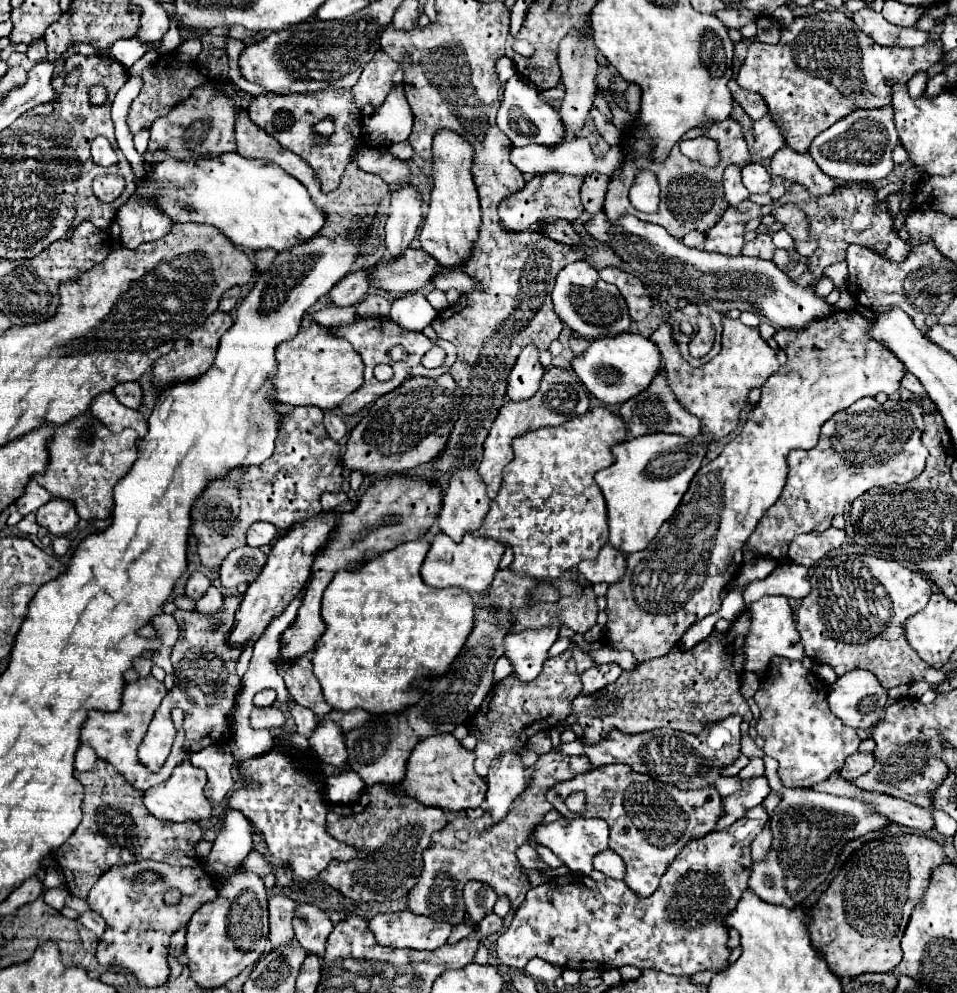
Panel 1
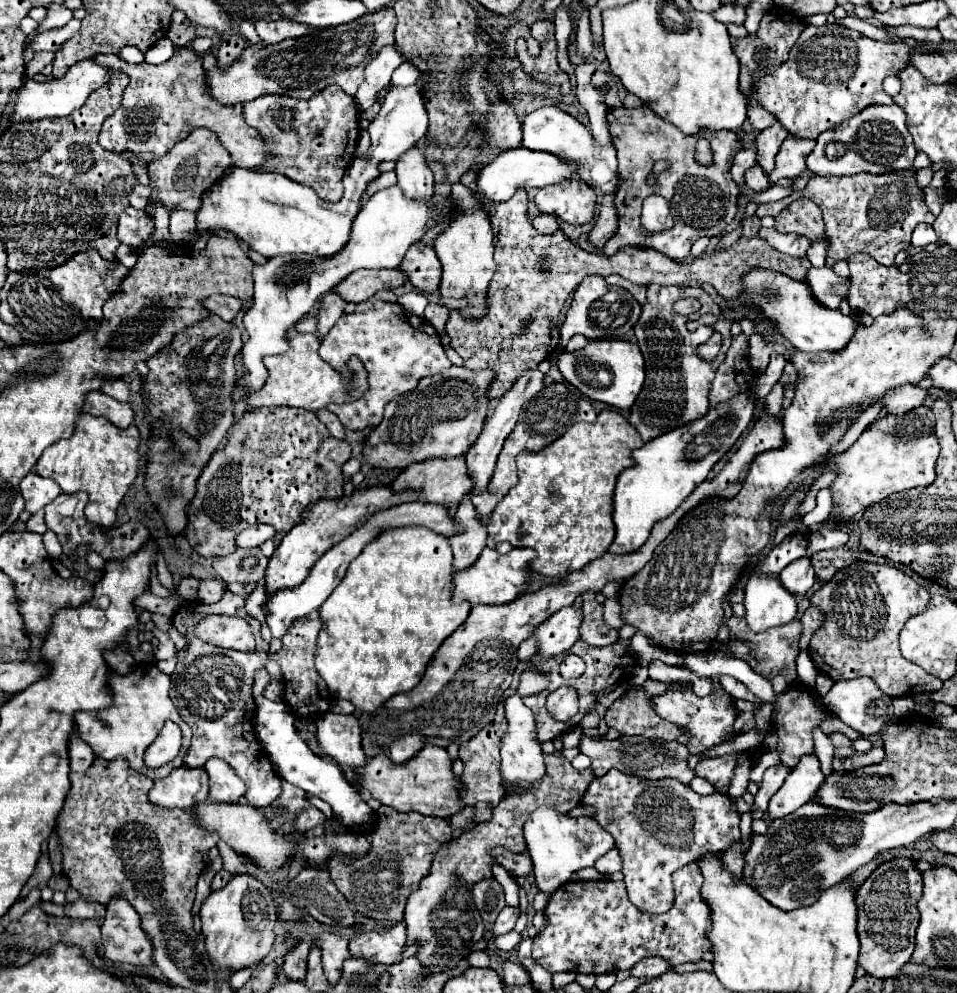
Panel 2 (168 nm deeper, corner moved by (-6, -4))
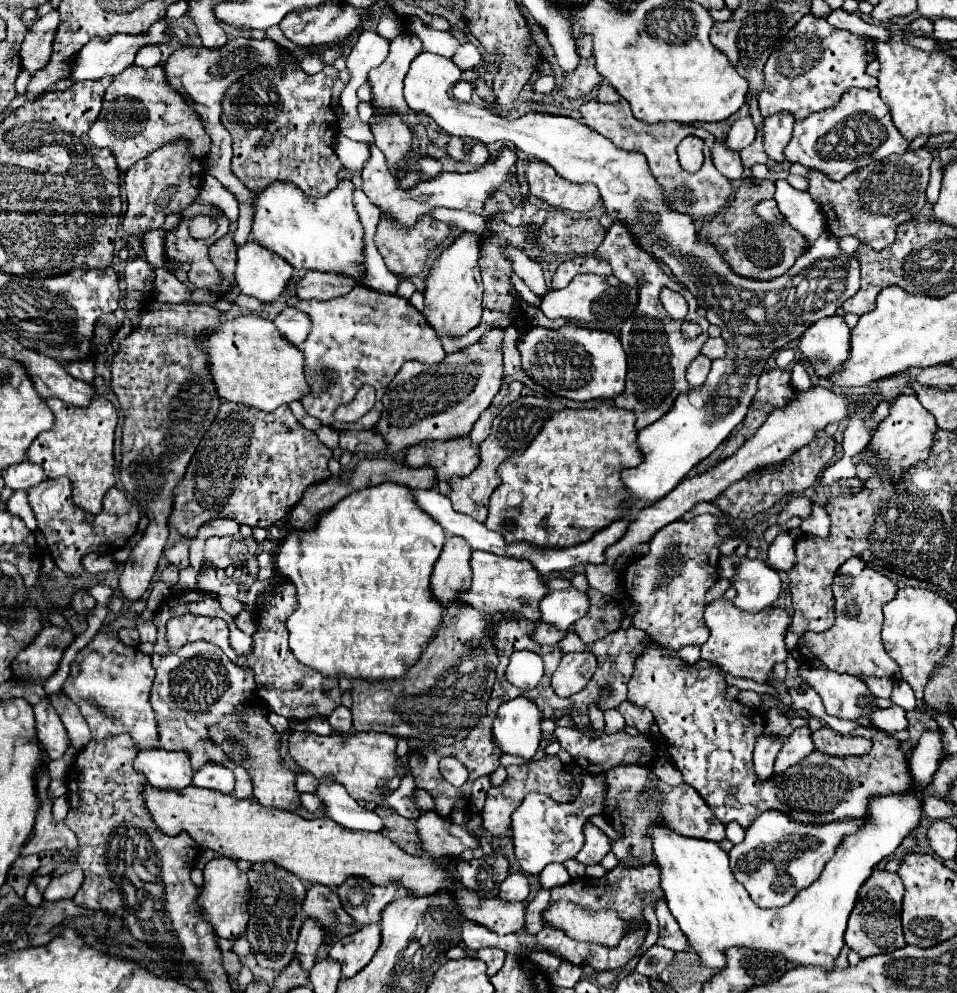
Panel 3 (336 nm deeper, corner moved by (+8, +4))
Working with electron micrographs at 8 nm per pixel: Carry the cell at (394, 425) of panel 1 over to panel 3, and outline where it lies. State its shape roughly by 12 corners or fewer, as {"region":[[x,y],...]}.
{"region":[[503,329],[409,361],[373,431],[397,453],[469,433],[503,385]]}

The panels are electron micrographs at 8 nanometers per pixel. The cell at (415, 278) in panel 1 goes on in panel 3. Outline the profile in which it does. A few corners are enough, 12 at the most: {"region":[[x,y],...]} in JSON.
{"region":[[307,271],[295,287],[299,299],[327,301],[355,287],[351,277]]}

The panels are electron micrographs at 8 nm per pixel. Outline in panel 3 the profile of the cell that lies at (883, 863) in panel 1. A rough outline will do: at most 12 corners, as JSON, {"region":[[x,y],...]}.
{"region":[[875,869],[845,931],[863,959],[901,949],[903,883]]}

